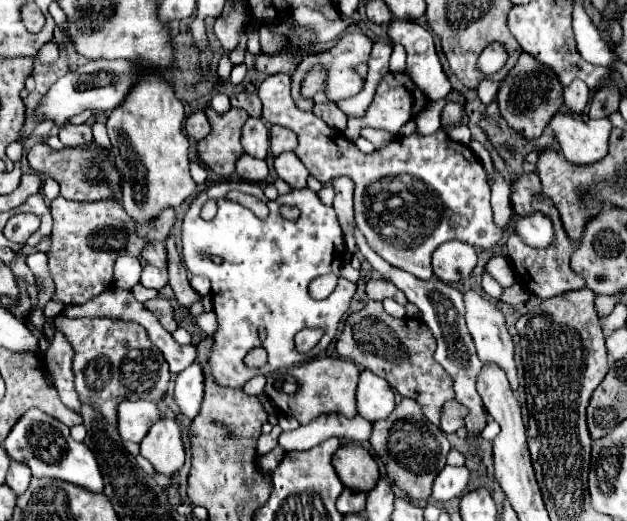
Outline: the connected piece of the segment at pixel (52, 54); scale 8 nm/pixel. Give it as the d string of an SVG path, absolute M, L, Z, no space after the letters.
M48 42L46 46L42 46L42 50L36 54L36 58L40 58L42 62L54 62L54 60L58 60L58 56L60 56L60 48L56 46L56 44L52 44L52 42Z

